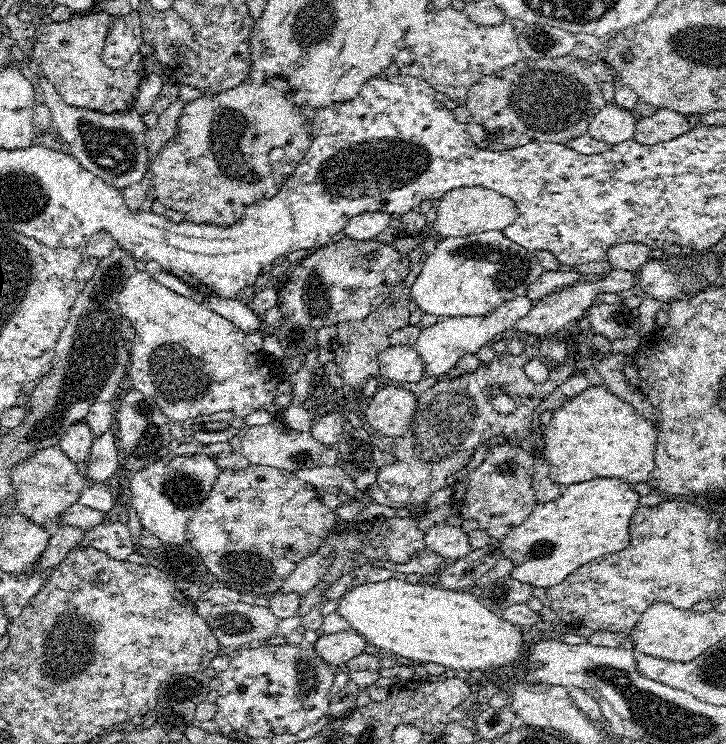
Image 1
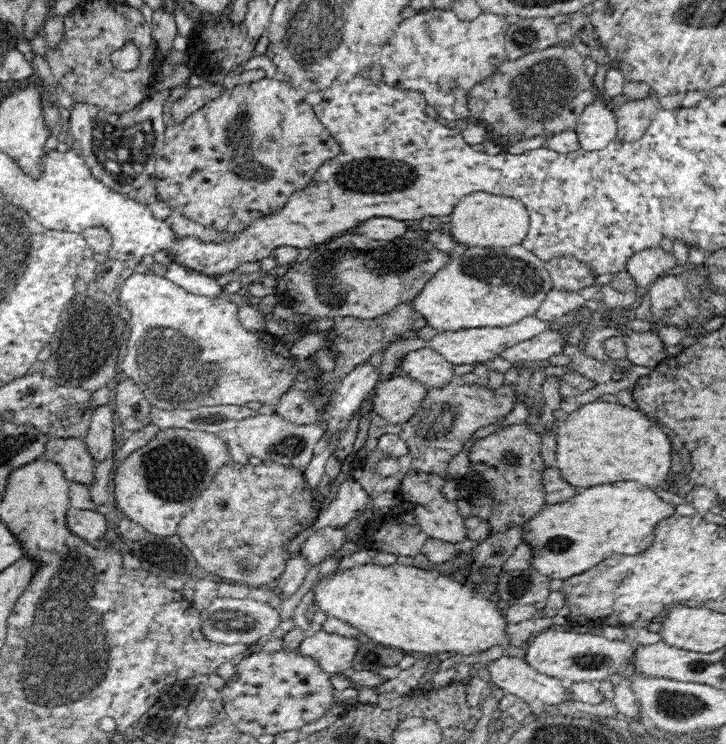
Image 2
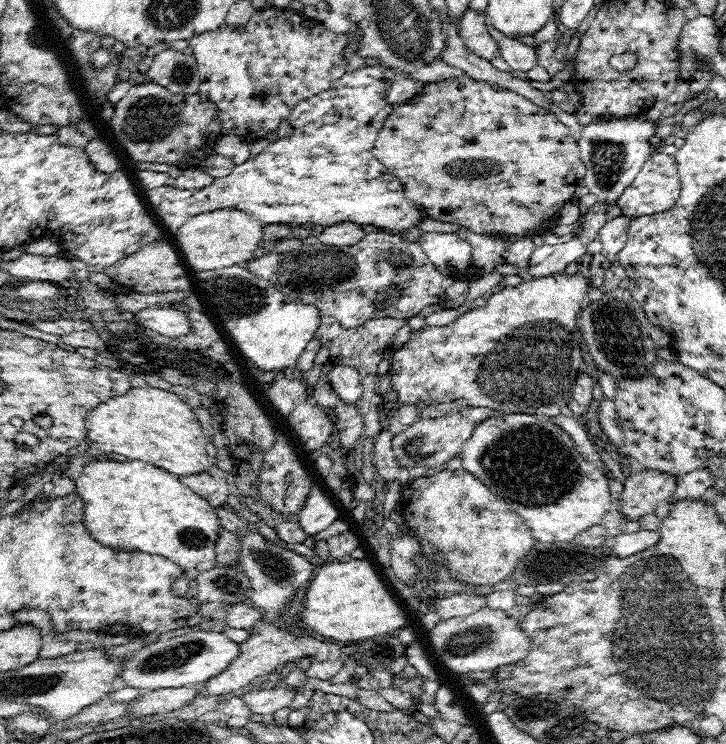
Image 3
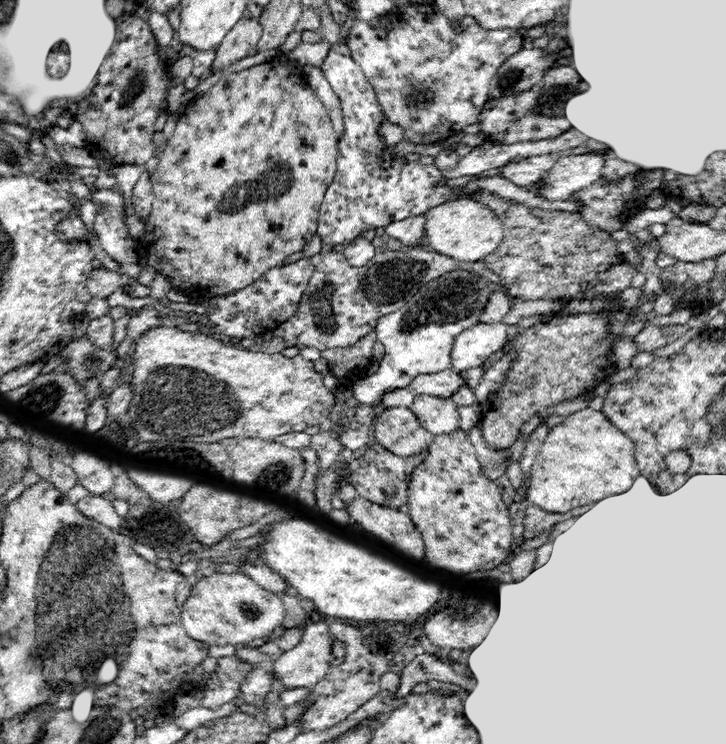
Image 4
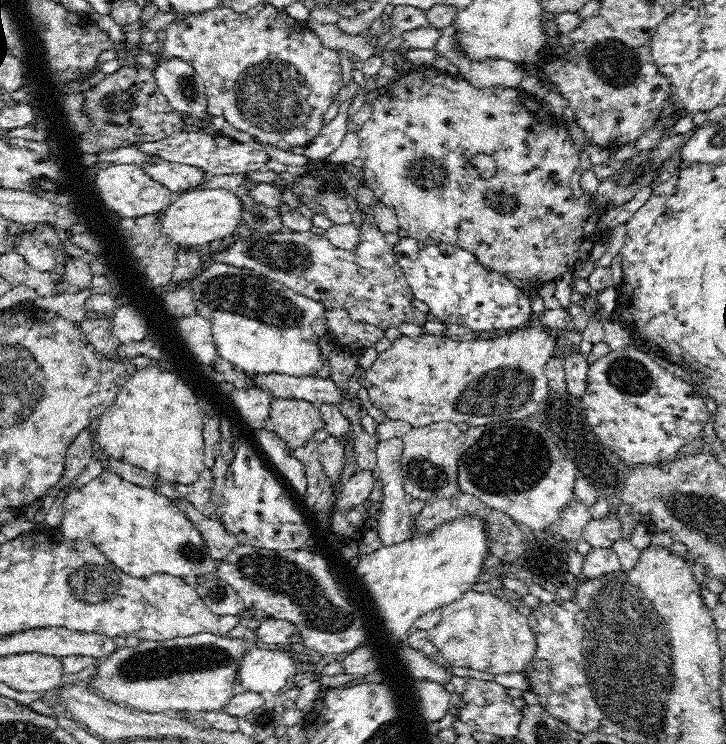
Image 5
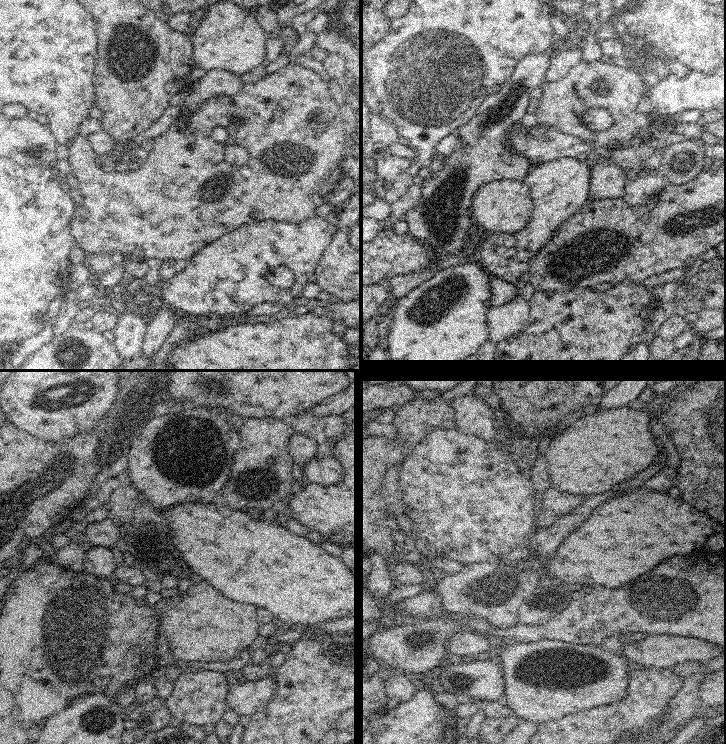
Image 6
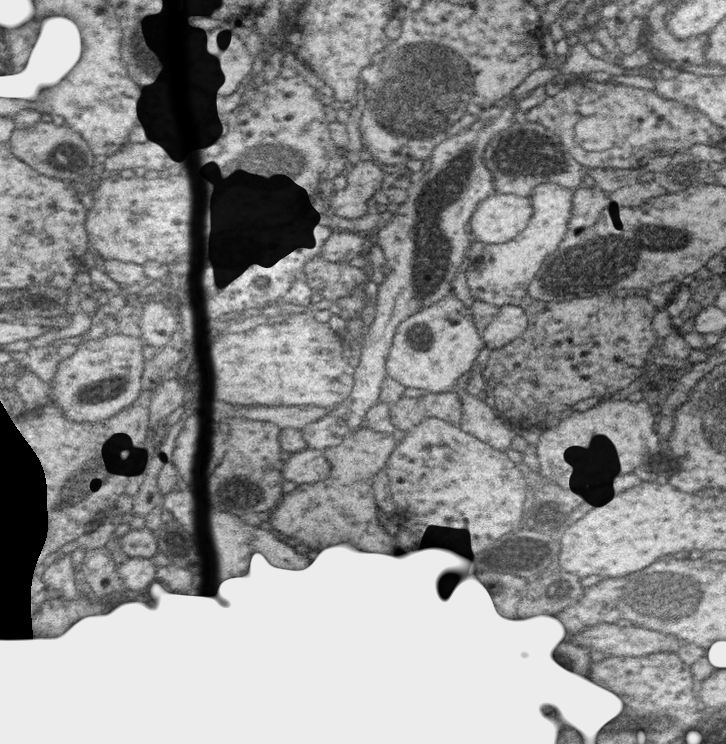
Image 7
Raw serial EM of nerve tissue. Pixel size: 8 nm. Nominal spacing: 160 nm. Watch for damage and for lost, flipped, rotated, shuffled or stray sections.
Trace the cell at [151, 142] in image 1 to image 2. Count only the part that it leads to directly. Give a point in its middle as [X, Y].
[184, 107]

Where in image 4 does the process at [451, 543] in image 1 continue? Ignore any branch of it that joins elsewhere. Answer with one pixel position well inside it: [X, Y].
[401, 535]

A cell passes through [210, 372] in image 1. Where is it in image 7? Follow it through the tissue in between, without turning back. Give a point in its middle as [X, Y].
[295, 361]

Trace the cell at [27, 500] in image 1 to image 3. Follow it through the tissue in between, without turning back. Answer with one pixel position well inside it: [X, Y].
[646, 640]

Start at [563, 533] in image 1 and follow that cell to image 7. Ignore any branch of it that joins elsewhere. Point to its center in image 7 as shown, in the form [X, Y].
[626, 534]

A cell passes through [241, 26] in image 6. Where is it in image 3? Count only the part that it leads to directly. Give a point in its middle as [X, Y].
[519, 2]

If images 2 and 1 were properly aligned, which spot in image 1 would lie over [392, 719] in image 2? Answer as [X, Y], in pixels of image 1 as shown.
[377, 722]

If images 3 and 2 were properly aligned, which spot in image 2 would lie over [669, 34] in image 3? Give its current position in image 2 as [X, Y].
[80, 33]

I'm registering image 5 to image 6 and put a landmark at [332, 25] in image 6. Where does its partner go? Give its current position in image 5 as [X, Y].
[371, 35]

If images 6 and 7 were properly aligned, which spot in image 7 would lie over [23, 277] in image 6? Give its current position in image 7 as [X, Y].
[40, 280]

